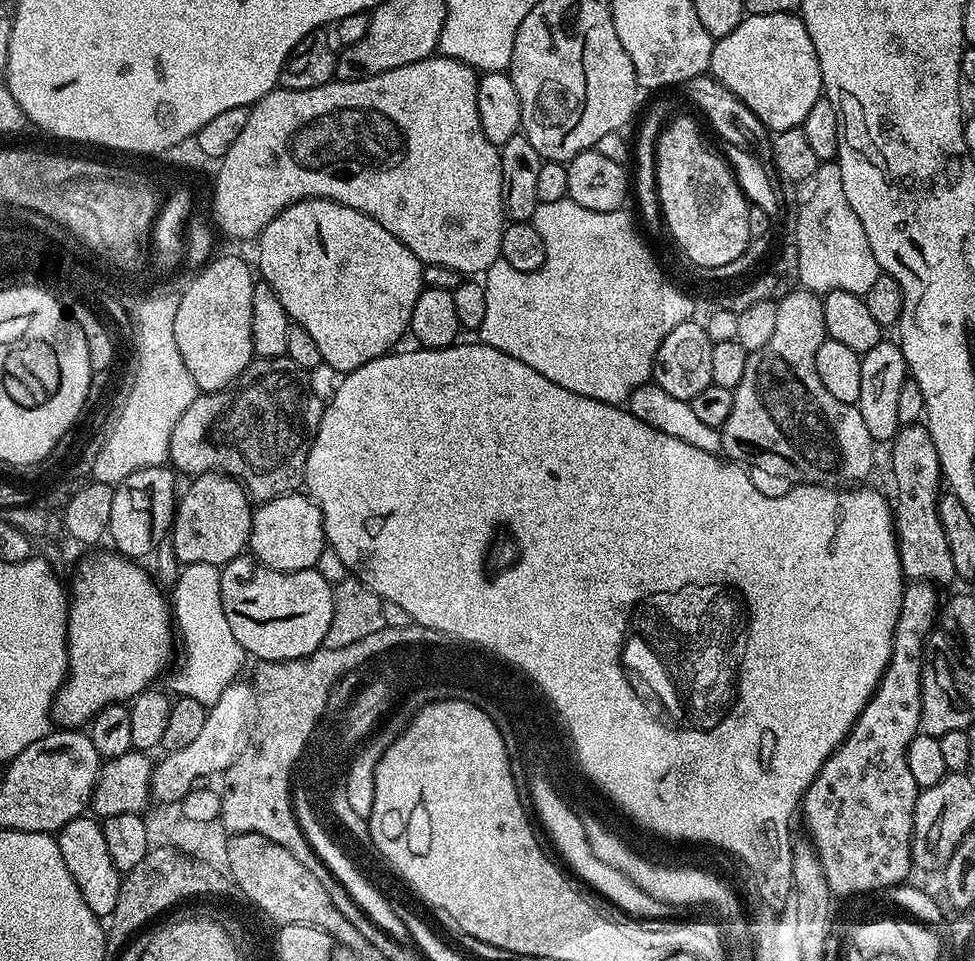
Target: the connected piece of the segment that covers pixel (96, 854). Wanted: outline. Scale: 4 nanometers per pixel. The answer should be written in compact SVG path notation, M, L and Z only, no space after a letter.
M88 814L74 818L60 828L56 844L62 850L62 862L66 862L66 870L70 870L70 878L74 878L86 906L90 906L90 910L98 917L111 916L114 906L118 906L122 874L114 866L114 858L110 858L103 823Z

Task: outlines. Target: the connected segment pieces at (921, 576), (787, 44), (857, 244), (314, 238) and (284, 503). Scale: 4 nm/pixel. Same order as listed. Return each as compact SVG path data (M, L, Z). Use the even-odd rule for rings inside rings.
M923 423L905 424L891 441L892 480L896 483L894 496L894 523L896 526L896 545L900 547L900 565L909 581L922 580L929 584L943 586L957 579L950 542L946 542L946 530L938 518L938 502L942 495L942 473L938 450L934 438Z
M796 14L745 15L737 28L713 43L708 66L719 84L730 89L772 134L801 127L814 102L822 99L818 54Z
M821 163L810 187L812 193L805 198L796 216L794 243L798 250L800 284L817 294L846 290L863 296L870 286L874 286L874 278L882 273L880 263L874 258L874 250L870 250L870 242L866 242L866 230L862 230L858 214L854 214L854 206L844 200L839 163Z
M319 198L298 200L296 203L290 205L290 207L283 208L264 227L263 232L258 237L259 244L260 272L264 275L261 276L263 283L269 284L274 290L274 294L278 294L278 302L282 302L289 321L302 326L306 330L306 334L310 334L310 338L314 338L314 346L318 346L318 354L321 361L325 365L329 364L334 371L340 372L339 374L353 372L358 366L366 366L366 362L370 362L374 358L387 356L389 352L399 345L396 343L403 336L406 336L406 333L411 329L414 302L418 302L421 292L425 289L424 265L421 264L416 255L404 243L398 238L394 238L394 234L390 234L390 230L378 226L378 222L374 222L374 218L370 218L366 213L348 208L344 204L337 204L335 200L322 200Z
M289 494L263 501L252 513L250 552L267 568L279 572L316 568L320 555L326 552L324 523L319 506L304 494Z

